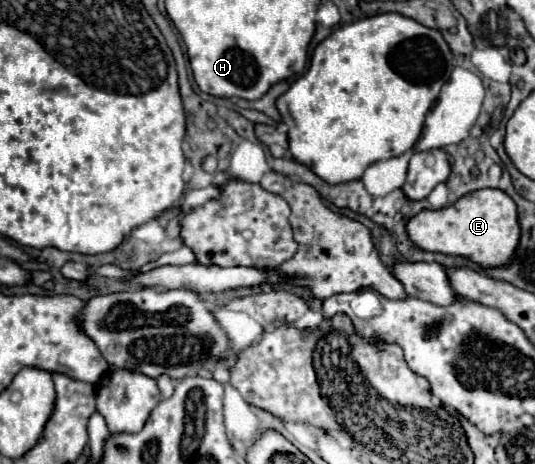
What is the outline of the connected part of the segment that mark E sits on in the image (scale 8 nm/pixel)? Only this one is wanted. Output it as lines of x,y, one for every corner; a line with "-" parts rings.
477,189
463,195
449,207
423,209
405,223
409,241
423,249
445,255
467,257
483,269
505,267
515,257
519,245
519,217
515,201
501,189

